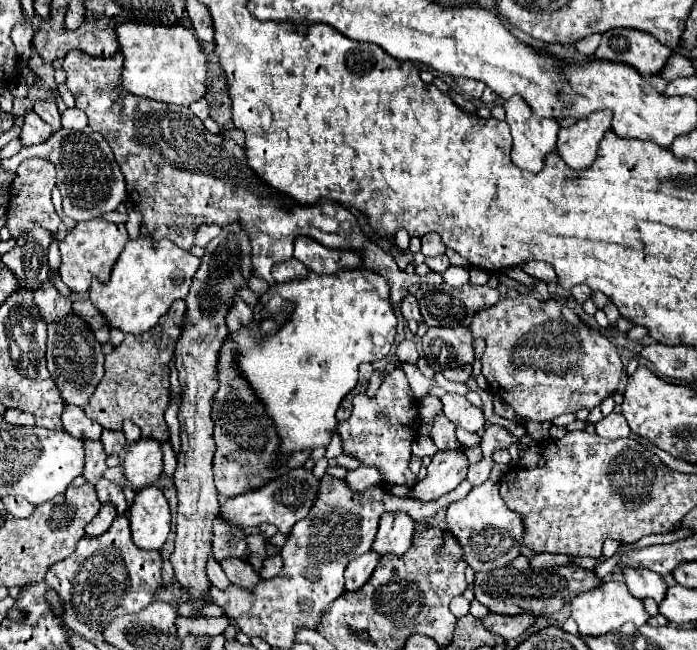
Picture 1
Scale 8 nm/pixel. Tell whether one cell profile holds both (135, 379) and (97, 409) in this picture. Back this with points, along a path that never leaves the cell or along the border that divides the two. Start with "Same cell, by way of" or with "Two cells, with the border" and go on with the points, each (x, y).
Same cell, by way of (108, 379), (99, 392)

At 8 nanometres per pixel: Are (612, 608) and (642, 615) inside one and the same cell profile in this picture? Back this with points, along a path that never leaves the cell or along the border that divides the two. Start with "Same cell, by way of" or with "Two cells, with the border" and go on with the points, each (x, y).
Same cell, by way of (627, 612)

